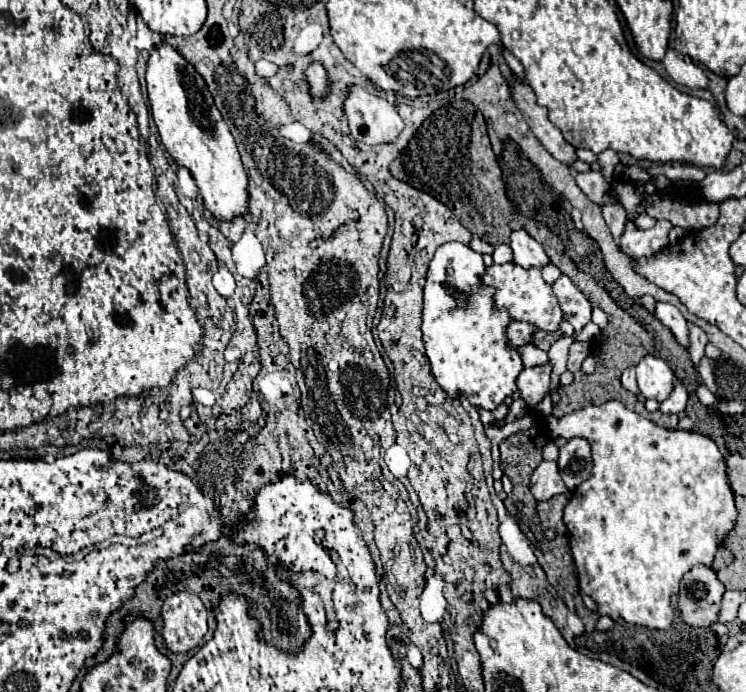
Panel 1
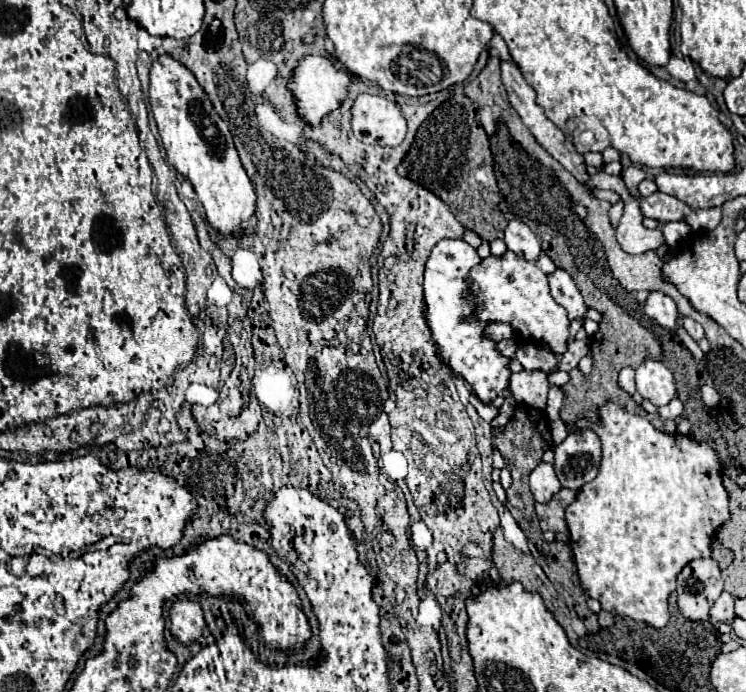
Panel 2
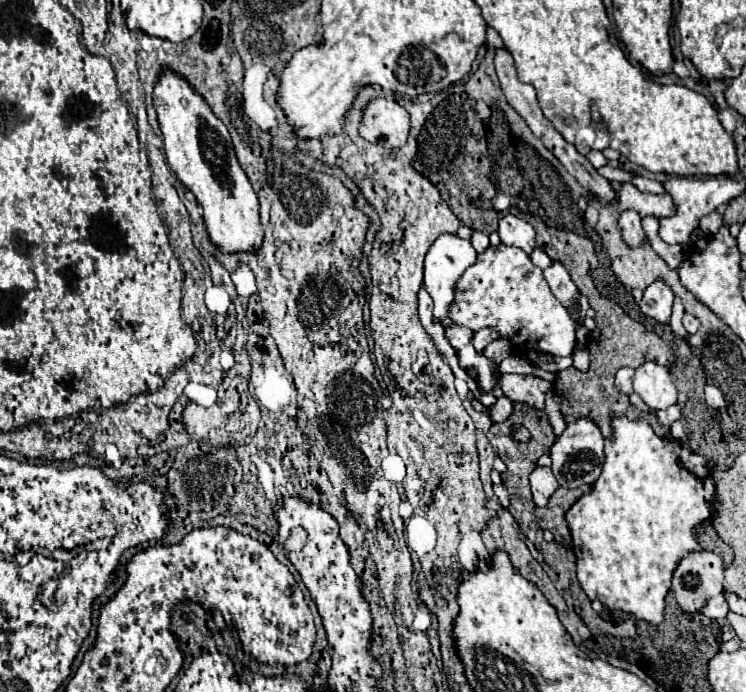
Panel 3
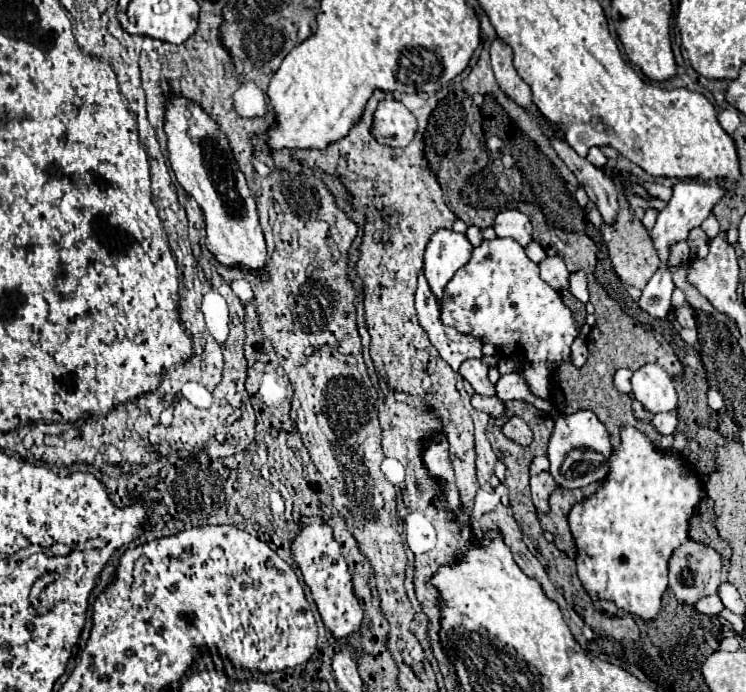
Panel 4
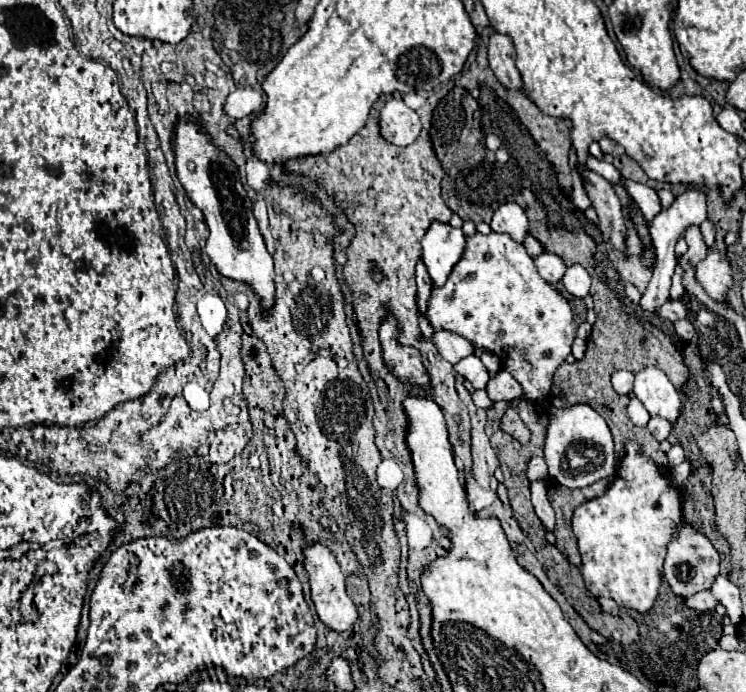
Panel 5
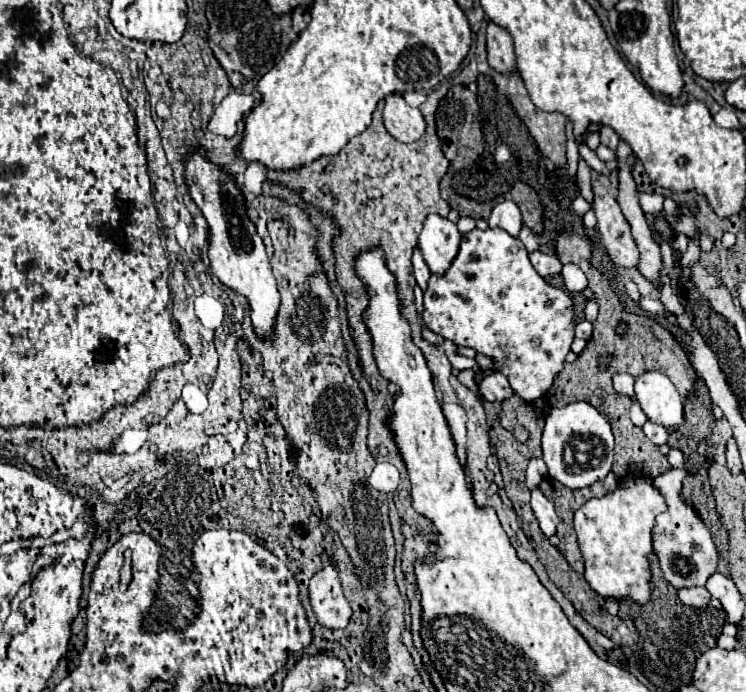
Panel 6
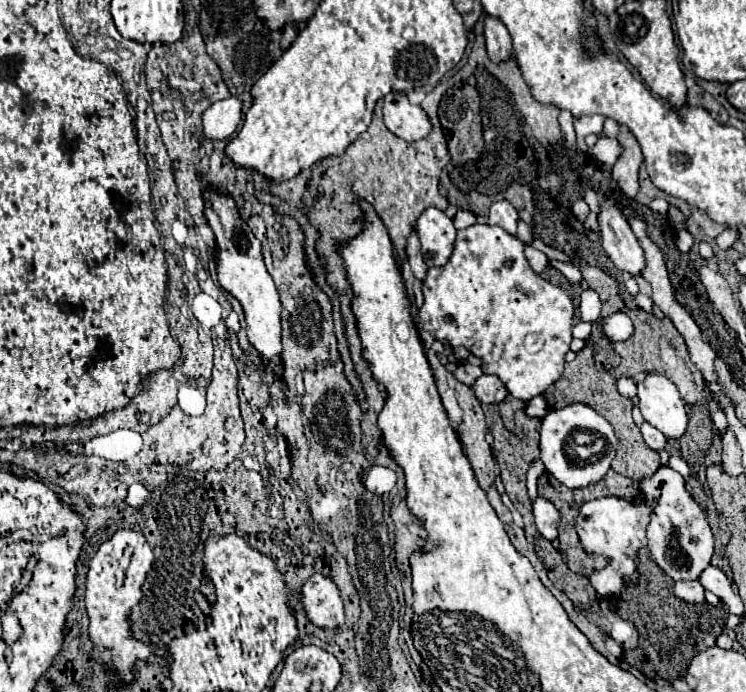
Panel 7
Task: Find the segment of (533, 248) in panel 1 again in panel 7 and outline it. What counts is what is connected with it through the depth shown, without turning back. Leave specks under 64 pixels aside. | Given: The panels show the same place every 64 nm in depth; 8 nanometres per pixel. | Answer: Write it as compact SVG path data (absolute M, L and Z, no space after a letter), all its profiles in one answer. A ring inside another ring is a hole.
M508 200L494 202L494 204L490 206L488 224L490 224L490 226L500 226L500 228L504 228L508 234L516 236L518 212L516 212L516 208L514 208L514 206L512 206Z

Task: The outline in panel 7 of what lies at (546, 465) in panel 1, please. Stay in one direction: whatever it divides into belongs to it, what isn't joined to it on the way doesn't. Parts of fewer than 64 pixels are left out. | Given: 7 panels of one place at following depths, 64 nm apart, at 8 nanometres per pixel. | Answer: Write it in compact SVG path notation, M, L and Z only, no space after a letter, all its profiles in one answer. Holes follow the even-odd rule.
M538 496L534 500L534 518L536 518L536 528L538 532L548 538L554 540L558 536L558 522L560 522L560 514L554 508L554 504L542 496Z

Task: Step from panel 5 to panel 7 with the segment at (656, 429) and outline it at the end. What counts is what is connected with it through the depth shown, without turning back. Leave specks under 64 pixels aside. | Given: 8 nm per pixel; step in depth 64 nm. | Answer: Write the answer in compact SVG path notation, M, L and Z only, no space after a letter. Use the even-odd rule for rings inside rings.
M644 422L644 424L640 426L640 430L642 430L642 436L644 436L646 444L648 444L652 450L662 450L662 448L666 446L666 436L664 436L660 430L656 430L652 424Z

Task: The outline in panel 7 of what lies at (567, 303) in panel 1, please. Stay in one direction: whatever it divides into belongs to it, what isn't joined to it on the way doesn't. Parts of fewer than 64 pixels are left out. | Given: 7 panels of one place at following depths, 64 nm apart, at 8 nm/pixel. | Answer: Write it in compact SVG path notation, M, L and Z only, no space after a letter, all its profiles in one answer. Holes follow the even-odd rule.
M526 246L526 260L530 262L530 266L534 268L536 274L542 274L548 266L550 266L550 260L546 254L542 254L540 250L532 248L532 246Z

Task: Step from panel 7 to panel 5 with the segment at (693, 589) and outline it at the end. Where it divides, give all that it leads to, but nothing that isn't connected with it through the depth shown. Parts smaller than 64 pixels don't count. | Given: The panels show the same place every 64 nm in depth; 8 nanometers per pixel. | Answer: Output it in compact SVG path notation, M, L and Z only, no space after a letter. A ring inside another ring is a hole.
M704 590L704 592L700 592L700 594L694 594L692 598L686 598L686 604L688 604L690 608L698 610L698 612L712 612L712 610L716 608L718 600L716 600L708 590Z

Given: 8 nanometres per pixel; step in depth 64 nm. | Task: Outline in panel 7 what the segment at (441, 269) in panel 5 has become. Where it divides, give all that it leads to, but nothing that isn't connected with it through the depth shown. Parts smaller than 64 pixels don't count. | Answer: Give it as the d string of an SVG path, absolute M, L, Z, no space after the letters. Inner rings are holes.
M428 208L418 218L416 232L422 244L422 256L428 266L446 266L456 240L454 222L442 210Z

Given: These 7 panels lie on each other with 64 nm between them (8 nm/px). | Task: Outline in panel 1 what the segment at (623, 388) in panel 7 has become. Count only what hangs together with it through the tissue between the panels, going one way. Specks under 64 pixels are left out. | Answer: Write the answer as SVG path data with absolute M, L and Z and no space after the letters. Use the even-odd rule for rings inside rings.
M630 366L630 368L626 368L626 370L622 372L622 386L624 386L626 390L634 392L634 394L640 394L638 384L636 384L636 368L634 368L634 366Z

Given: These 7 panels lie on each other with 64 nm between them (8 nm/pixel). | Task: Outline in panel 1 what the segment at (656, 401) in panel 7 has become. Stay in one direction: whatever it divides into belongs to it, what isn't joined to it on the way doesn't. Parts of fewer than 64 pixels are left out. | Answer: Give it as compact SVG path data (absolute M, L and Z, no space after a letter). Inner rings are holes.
M648 354L640 360L640 364L636 366L636 376L638 376L638 388L644 394L644 398L654 398L662 402L672 392L674 372L656 354Z

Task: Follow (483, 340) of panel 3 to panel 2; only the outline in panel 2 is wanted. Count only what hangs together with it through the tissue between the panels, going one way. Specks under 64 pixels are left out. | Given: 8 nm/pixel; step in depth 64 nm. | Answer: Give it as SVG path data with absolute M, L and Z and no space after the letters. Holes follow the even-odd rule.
M490 324L490 326L486 326L484 334L490 338L496 338L496 340L514 340L514 336L516 336L516 342L518 342L518 334L514 332L512 324Z

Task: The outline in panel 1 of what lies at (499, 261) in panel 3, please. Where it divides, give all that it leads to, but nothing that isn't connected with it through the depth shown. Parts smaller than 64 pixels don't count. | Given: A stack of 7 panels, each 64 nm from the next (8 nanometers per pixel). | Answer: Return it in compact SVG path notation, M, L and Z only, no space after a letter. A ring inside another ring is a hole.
M492 264L490 268L486 268L484 284L496 288L496 306L508 308L514 320L530 322L536 326L536 330L548 330L548 332L558 330L562 322L562 310L558 306L552 288L542 280L540 270L524 270L522 266L516 264L504 264L504 266Z

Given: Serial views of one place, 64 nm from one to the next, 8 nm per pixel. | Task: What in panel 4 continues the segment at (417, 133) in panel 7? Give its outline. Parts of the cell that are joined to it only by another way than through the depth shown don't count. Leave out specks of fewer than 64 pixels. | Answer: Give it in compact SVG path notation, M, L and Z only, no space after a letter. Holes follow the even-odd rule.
M386 98L380 100L374 118L372 118L372 136L392 148L404 148L412 142L416 132L414 114L398 100Z

